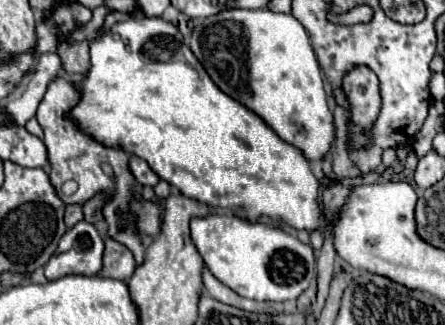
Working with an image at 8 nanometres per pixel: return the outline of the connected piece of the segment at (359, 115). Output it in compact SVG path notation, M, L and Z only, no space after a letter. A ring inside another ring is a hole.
M354 68L344 78L344 92L350 100L350 120L352 120L346 144L352 148L366 146L368 140L362 134L376 120L382 104L378 76L370 68Z

